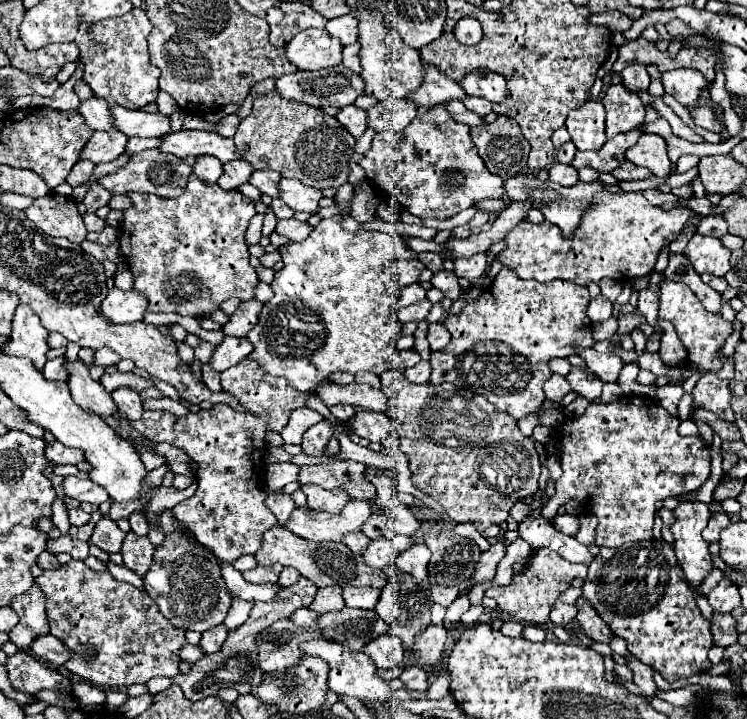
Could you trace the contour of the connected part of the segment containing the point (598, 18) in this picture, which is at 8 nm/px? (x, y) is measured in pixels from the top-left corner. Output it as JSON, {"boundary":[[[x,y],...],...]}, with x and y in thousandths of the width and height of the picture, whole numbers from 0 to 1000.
{"boundary":[[[803,17],[803,19],[793,19],[787,25],[787,31],[806,33],[806,36],[811,36],[819,45],[835,45],[835,42],[841,42],[846,36],[846,28],[838,19],[833,19],[833,17]]]}

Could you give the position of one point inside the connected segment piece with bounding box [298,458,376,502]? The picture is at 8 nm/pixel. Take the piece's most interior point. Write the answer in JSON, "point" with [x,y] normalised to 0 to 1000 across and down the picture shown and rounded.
{"point":[466,661]}

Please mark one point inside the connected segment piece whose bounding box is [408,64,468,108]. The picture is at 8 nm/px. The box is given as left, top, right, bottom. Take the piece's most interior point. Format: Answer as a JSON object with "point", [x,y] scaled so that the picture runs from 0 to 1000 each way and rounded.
{"point":[584,124]}

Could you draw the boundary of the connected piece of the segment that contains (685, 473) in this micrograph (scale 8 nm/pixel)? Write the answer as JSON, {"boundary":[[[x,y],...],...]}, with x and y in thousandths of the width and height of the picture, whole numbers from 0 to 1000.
{"boundary":[[[833,551],[830,556],[819,559],[819,562],[790,562],[784,567],[784,573],[779,579],[771,579],[771,581],[760,581],[752,587],[752,592],[747,595],[747,604],[750,604],[750,645],[752,645],[752,665],[744,670],[744,684],[739,693],[731,695],[728,707],[726,707],[726,718],[731,723],[739,723],[747,712],[747,707],[760,698],[760,695],[774,695],[779,701],[782,709],[793,712],[798,720],[801,720],[801,734],[798,734],[798,757],[801,759],[817,759],[817,762],[825,762],[825,759],[833,759],[838,754],[873,754],[873,732],[876,732],[876,720],[878,720],[878,698],[889,695],[889,693],[897,693],[897,690],[908,690],[913,684],[921,684],[921,682],[932,682],[937,679],[945,665],[950,662],[950,629],[948,629],[948,620],[940,615],[937,606],[910,606],[908,604],[908,592],[910,592],[910,584],[905,579],[900,579],[894,570],[889,570],[886,565],[880,562],[873,554],[863,554],[857,556],[854,551]]]}

